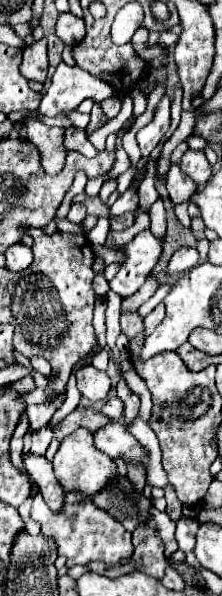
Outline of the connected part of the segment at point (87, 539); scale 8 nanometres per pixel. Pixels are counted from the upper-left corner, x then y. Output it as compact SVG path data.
M38 494L32 502L32 518L42 524L42 534L52 538L56 542L58 554L66 556L66 566L76 566L76 564L88 564L92 560L102 560L108 564L118 564L120 560L128 560L132 554L132 540L130 532L114 520L106 510L94 506L90 500L82 502L78 494L64 494L66 504L62 514L54 514Z

